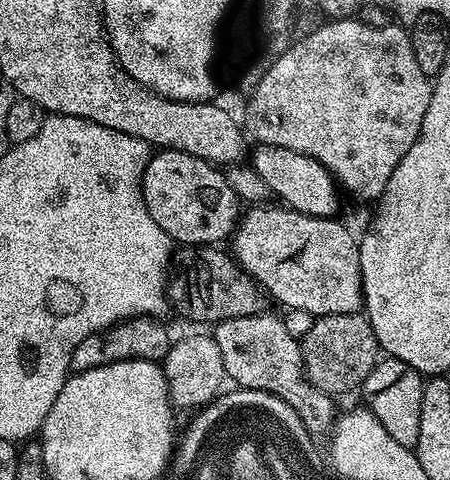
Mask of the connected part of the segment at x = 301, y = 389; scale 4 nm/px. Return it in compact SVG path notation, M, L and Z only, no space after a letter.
M267 313L237 316L214 323L213 337L221 350L226 377L230 381L232 378L236 387L264 390L273 396L281 396L285 404L296 410L311 436L326 435L334 427L337 417L336 399L307 381L303 372L303 347L300 339L289 336L278 313Z

